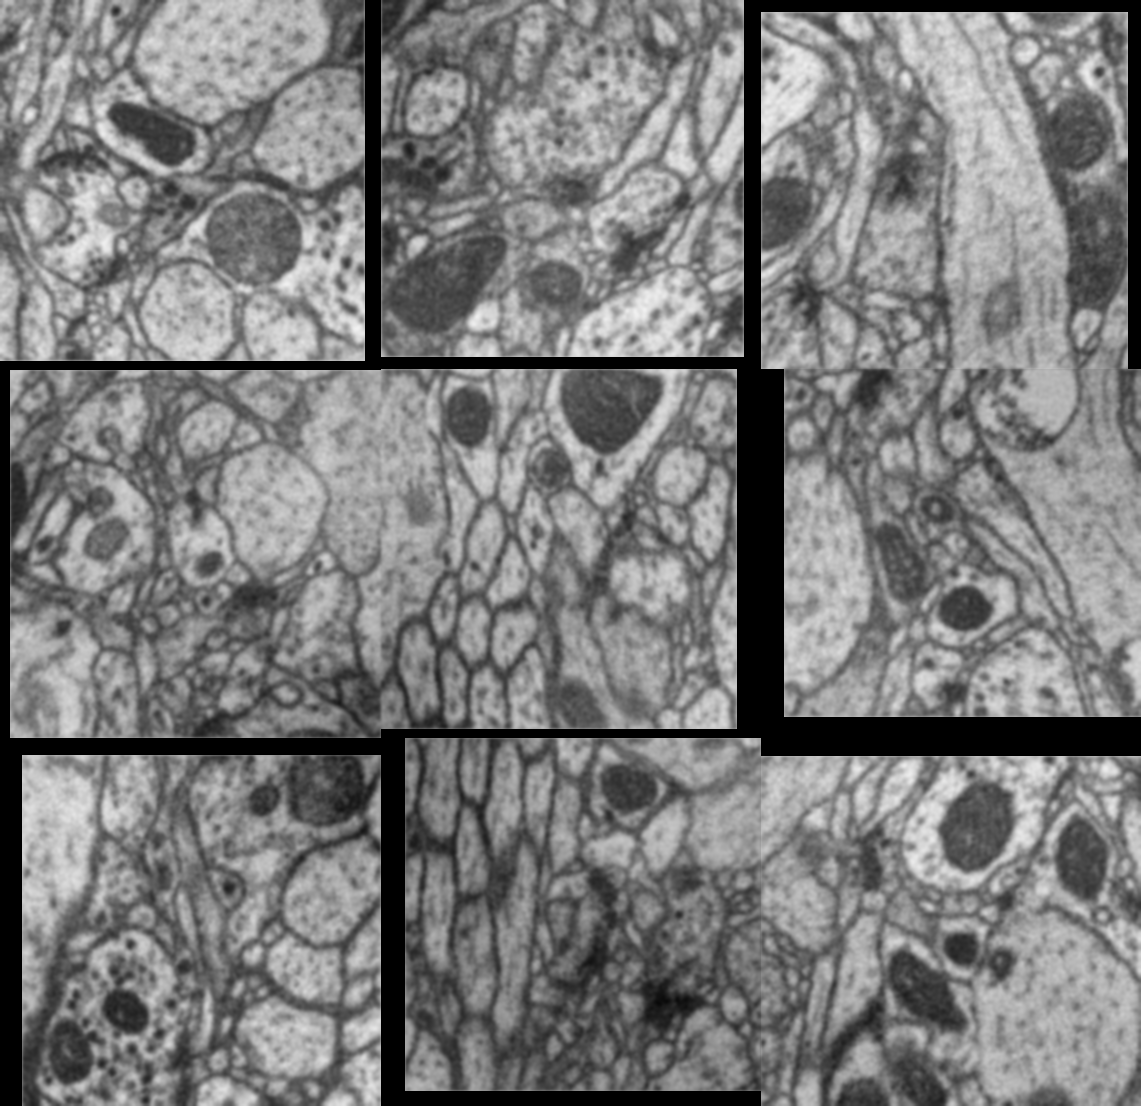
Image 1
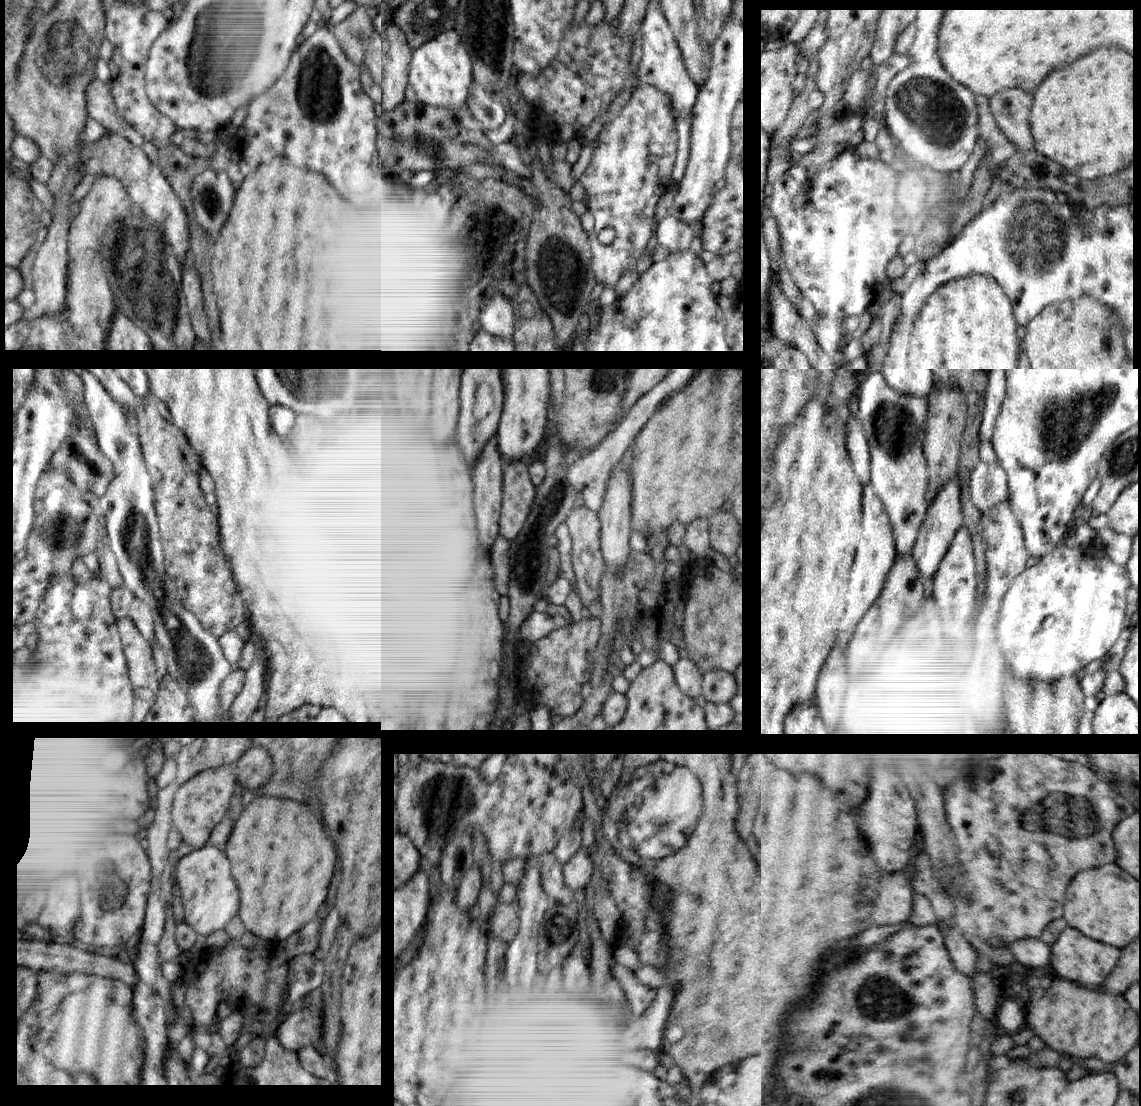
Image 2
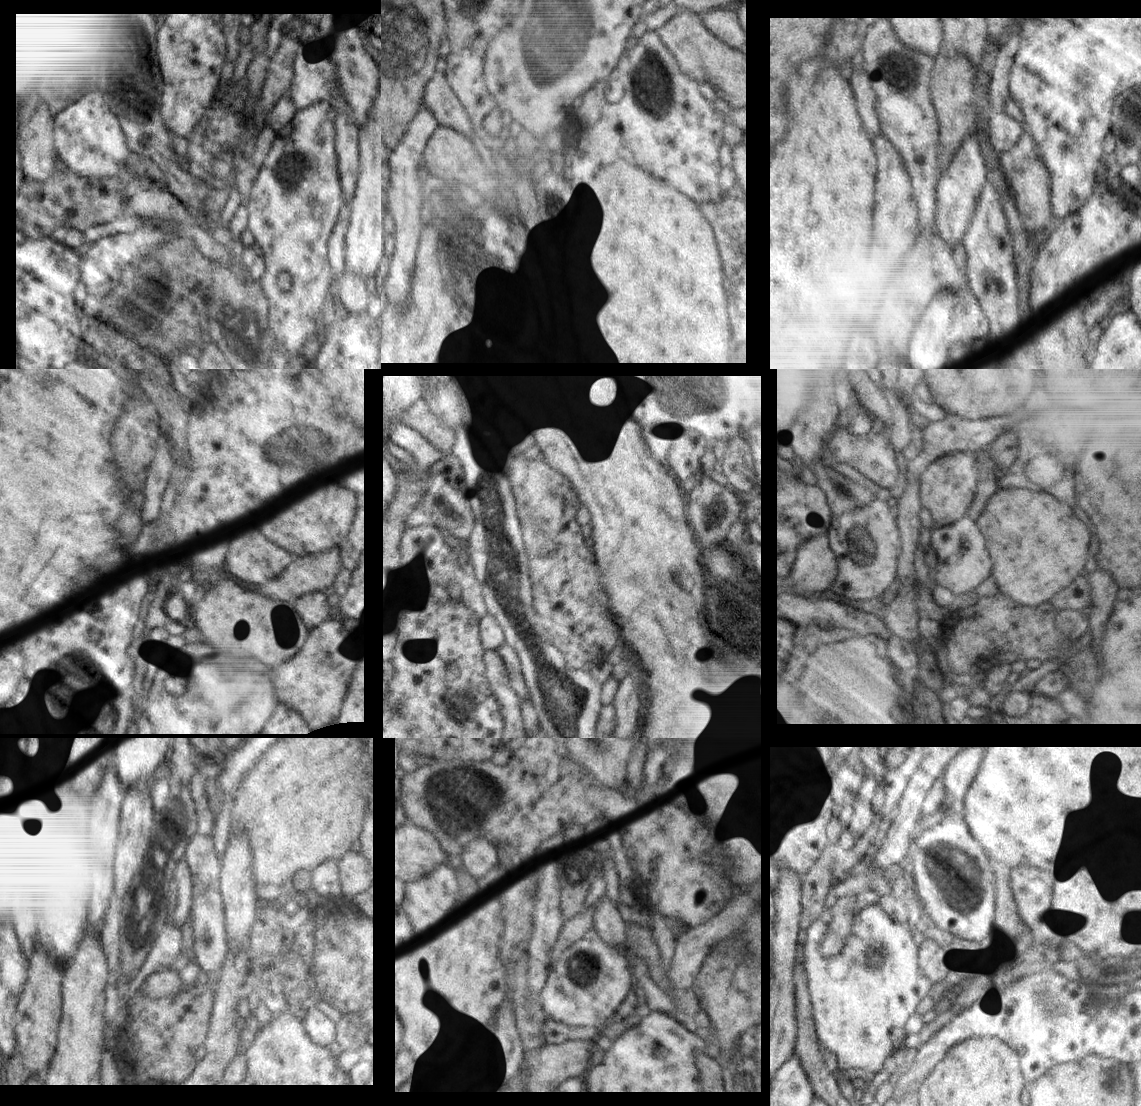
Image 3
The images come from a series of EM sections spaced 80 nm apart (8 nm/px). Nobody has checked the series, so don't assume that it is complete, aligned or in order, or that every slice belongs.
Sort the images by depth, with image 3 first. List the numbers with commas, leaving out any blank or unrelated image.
3, 2, 1

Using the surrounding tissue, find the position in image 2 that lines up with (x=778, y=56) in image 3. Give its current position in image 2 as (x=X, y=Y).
(x=778, y=424)

